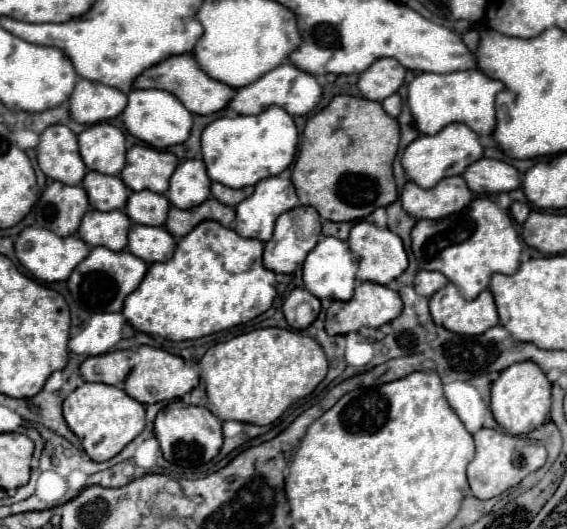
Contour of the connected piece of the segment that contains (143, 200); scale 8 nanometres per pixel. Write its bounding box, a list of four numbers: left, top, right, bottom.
[125,191,169,227]

